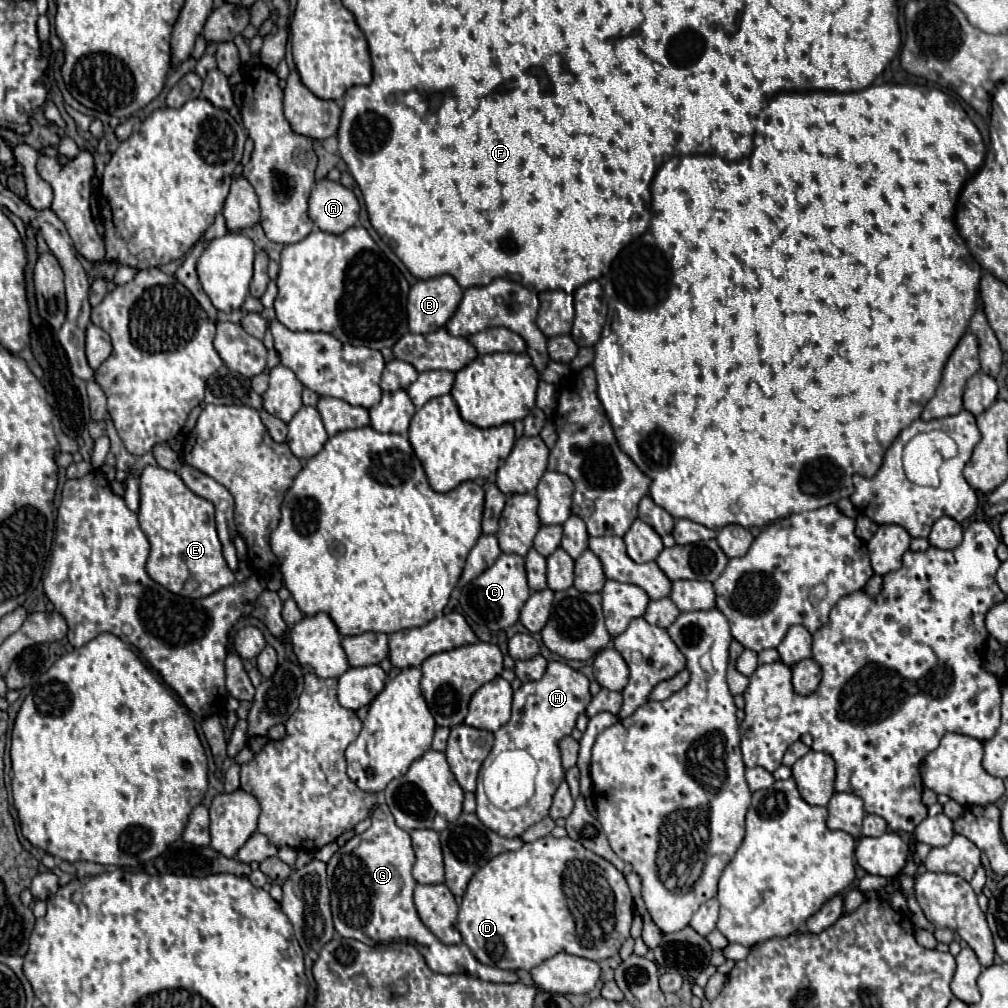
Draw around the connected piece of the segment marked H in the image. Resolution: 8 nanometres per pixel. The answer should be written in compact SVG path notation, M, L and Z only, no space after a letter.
M552 660L552 662L548 662L548 668L540 680L524 682L518 690L514 690L512 718L508 720L508 724L504 724L494 734L492 752L488 754L488 758L484 760L482 766L488 766L488 762L492 762L502 750L522 748L524 754L528 754L528 758L532 758L532 762L536 762L536 770L532 770L532 782L528 782L528 786L532 786L532 790L528 790L528 798L524 798L524 802L520 802L520 806L516 806L516 810L500 810L494 804L490 804L490 800L486 798L484 786L482 786L482 776L480 776L478 788L476 788L476 804L478 804L476 816L486 828L494 830L496 834L500 834L504 838L516 838L526 828L530 828L532 824L536 824L548 816L554 792L560 786L560 782L564 780L558 744L564 736L572 734L572 730L576 728L576 718L590 704L592 694L588 690L588 684L590 682L582 672L570 668L564 662Z

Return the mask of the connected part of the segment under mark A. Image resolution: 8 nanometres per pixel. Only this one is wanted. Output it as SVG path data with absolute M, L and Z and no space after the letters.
M324 178L310 192L310 218L324 232L344 234L358 222L358 212L358 198L338 182Z

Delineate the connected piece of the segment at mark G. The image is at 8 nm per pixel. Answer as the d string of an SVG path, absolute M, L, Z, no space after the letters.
M378 804L370 818L372 826L360 836L350 838L328 862L328 888L332 894L336 932L344 938L356 940L368 936L374 942L408 940L418 946L428 946L428 966L440 974L466 972L488 982L516 982L518 978L514 972L476 962L464 942L448 946L422 924L412 902L416 880L412 878L414 850L410 844L410 834L396 826L386 804Z

